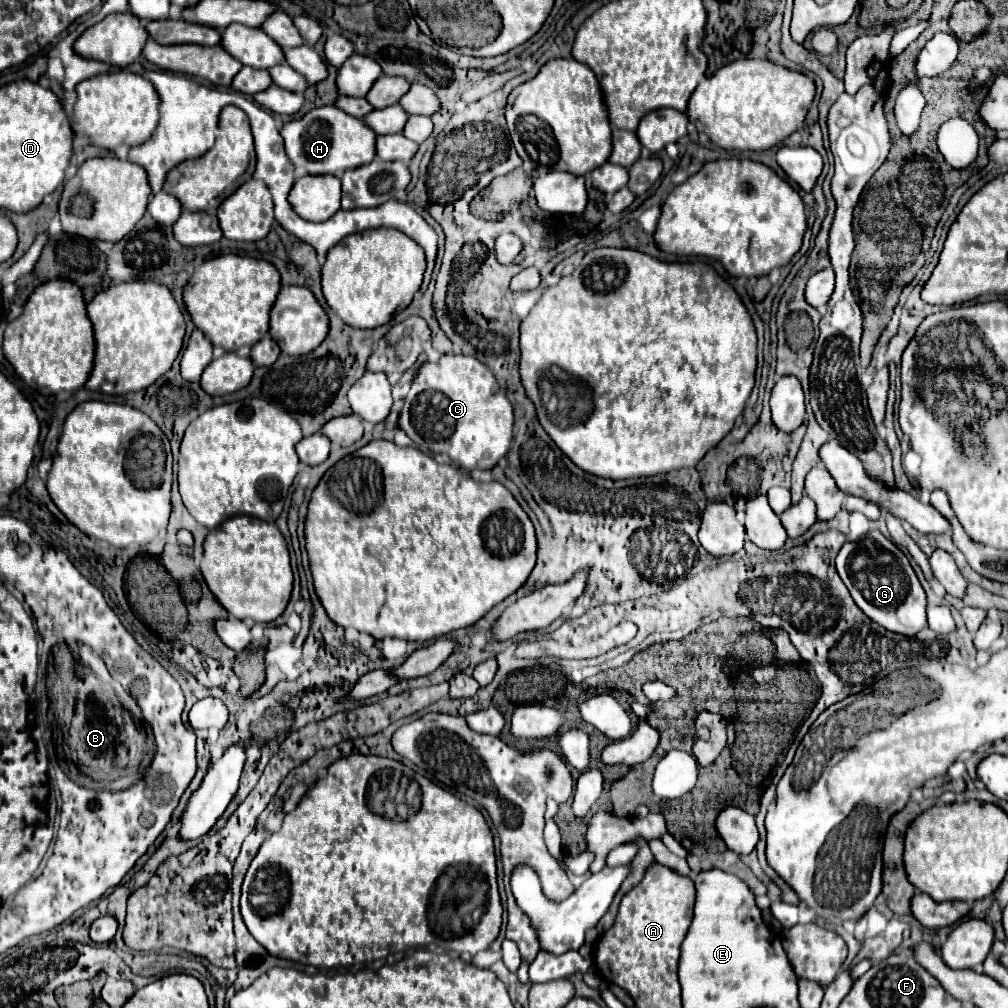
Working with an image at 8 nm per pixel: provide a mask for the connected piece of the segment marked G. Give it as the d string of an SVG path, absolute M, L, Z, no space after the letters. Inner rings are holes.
M871 530L859 542L845 542L837 554L837 572L849 588L855 604L885 630L915 636L927 624L925 590L919 584L909 558L879 530Z

